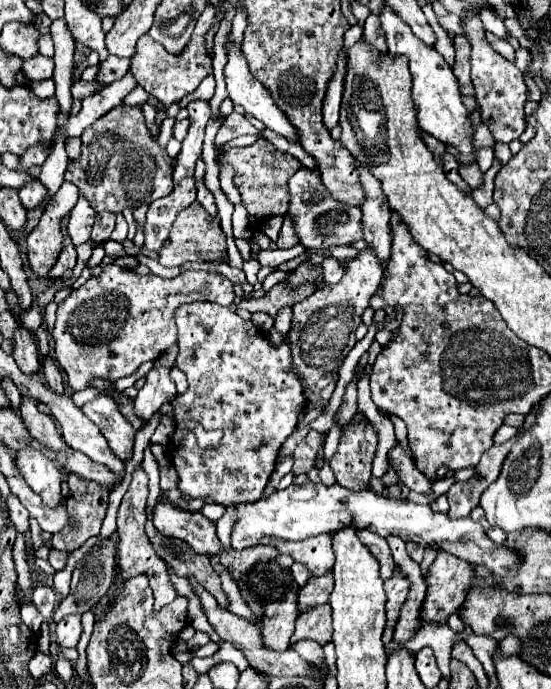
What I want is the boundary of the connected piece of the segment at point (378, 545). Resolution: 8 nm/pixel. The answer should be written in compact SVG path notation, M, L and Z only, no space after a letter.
M359 529L359 531L357 531L357 537L361 539L361 543L363 543L363 545L375 555L375 559L379 561L379 565L381 565L381 577L383 577L383 579L391 577L391 571L395 569L395 561L393 561L393 557L391 557L391 549L389 549L387 541L385 541L383 537L379 537L379 535L367 531L367 529Z

